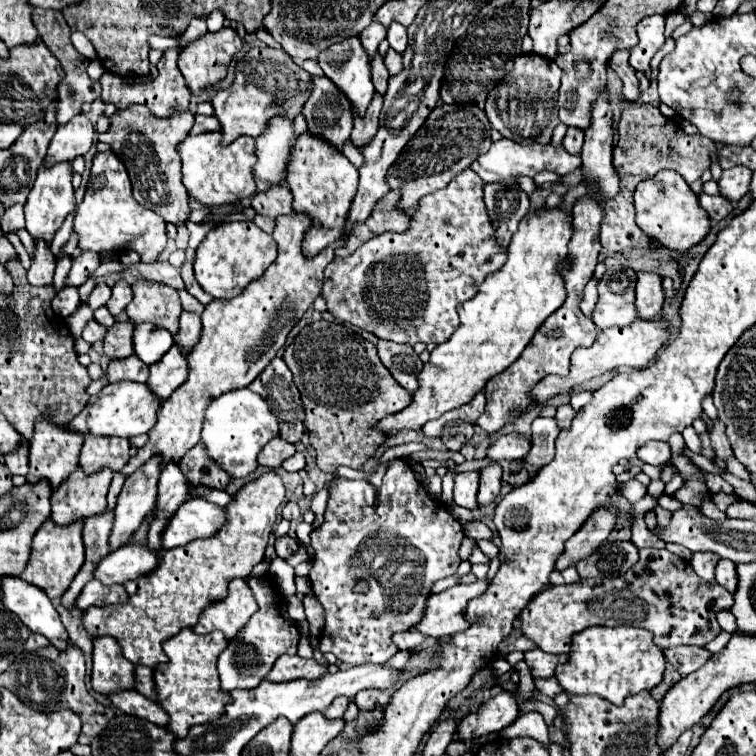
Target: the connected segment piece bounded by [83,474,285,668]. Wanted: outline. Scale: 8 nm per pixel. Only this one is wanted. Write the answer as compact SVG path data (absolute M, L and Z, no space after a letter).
M263 474L245 484L225 506L223 528L209 538L189 542L181 548L165 550L159 556L157 568L147 576L125 582L129 600L107 610L89 608L83 614L83 626L95 636L113 636L123 648L123 656L133 664L155 666L165 662L161 642L171 638L181 628L193 628L201 610L227 594L227 584L233 578L249 578L253 568L265 558L265 546L273 530L277 508L285 500L285 486L277 474Z

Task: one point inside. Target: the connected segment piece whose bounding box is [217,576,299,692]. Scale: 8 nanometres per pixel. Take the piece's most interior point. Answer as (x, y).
(249, 656)

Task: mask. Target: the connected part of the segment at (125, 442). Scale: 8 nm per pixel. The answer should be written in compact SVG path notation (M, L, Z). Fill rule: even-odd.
M87 434L81 448L79 464L83 466L85 474L93 474L101 468L121 470L135 454L137 448L131 444L129 438Z

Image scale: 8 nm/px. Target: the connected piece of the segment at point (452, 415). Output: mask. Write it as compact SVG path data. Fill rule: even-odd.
M481 392L467 406L461 406L461 408L445 414L441 420L437 420L435 426L445 426L445 422L455 422L455 420L465 420L465 422L475 424L477 418L483 414L483 410L485 410L485 394Z

